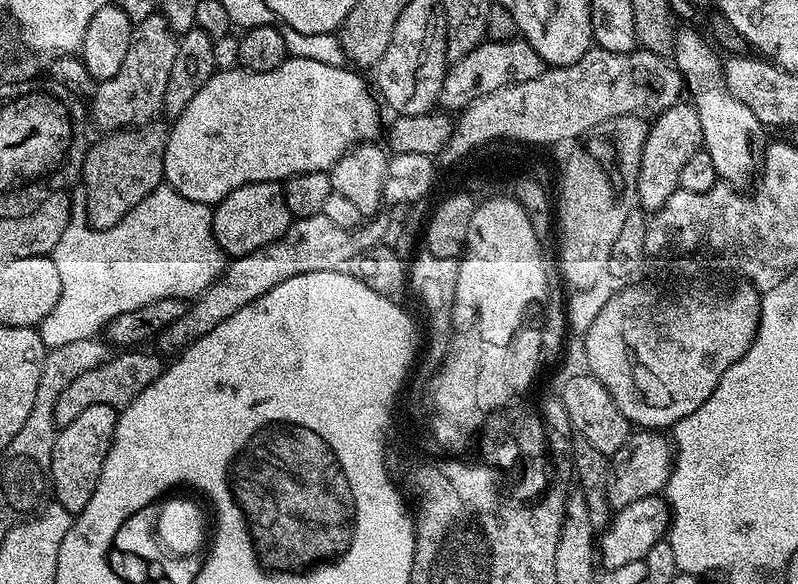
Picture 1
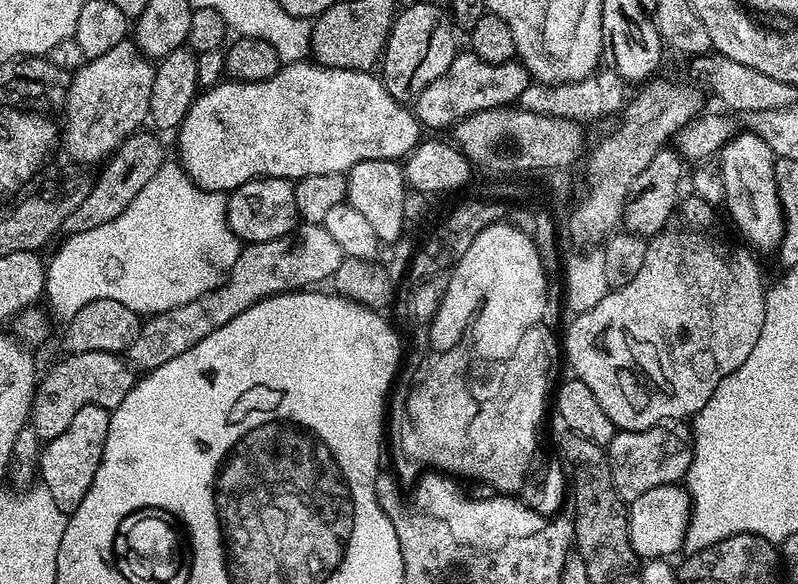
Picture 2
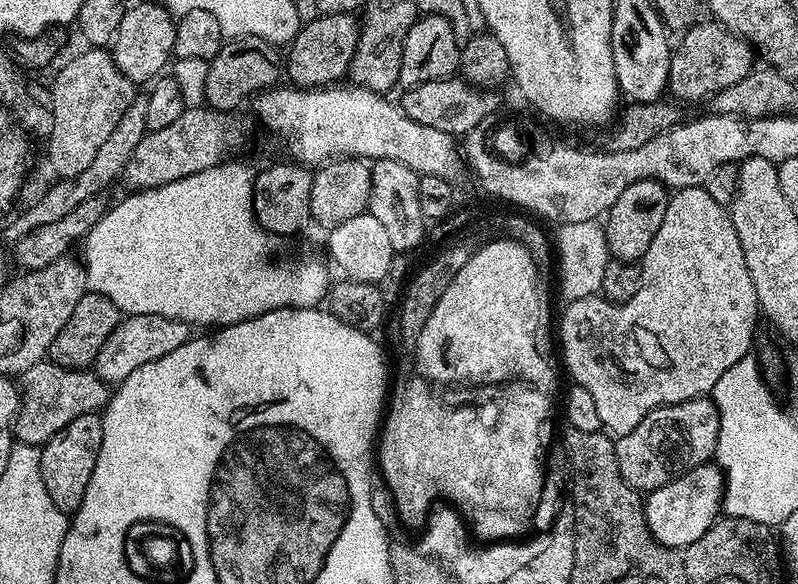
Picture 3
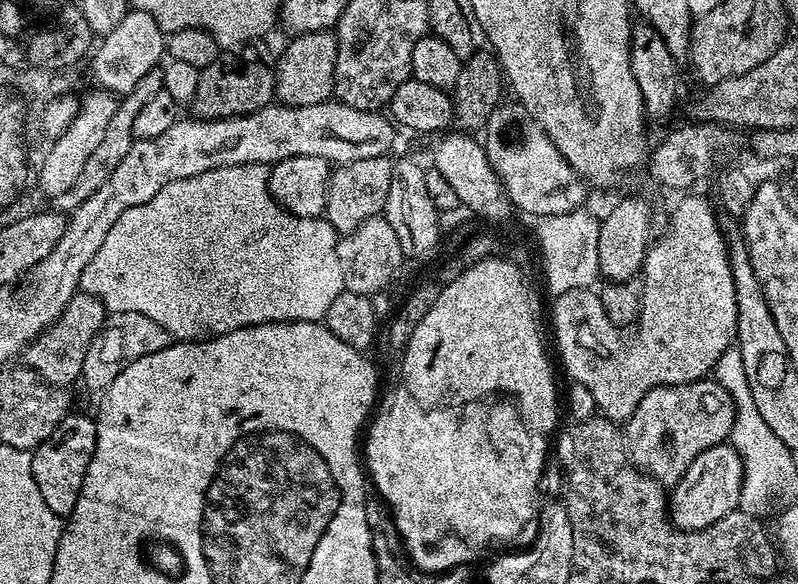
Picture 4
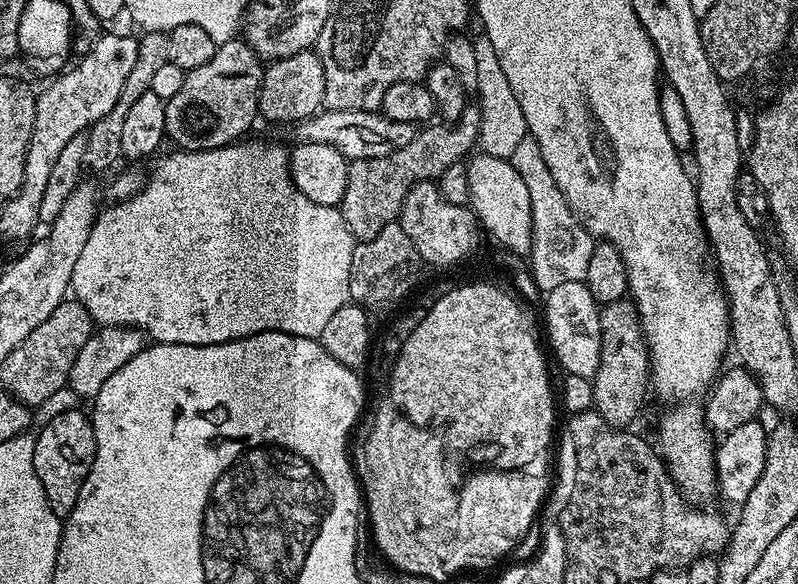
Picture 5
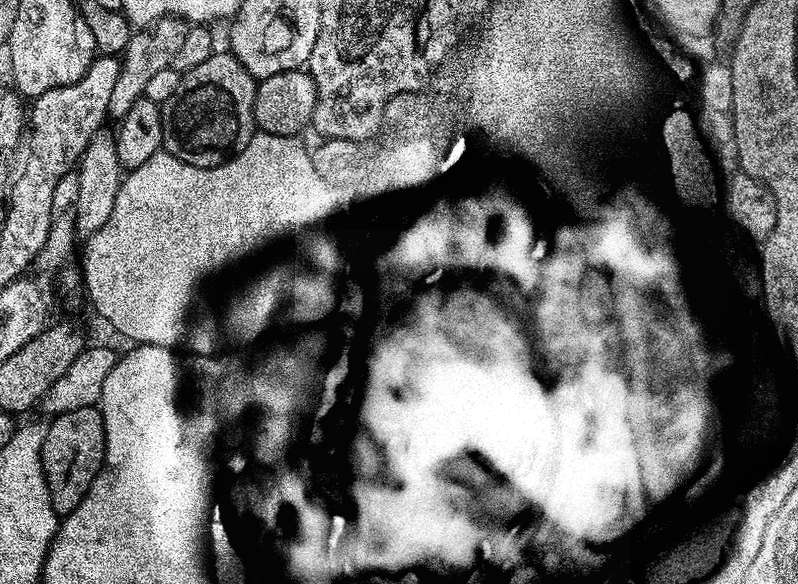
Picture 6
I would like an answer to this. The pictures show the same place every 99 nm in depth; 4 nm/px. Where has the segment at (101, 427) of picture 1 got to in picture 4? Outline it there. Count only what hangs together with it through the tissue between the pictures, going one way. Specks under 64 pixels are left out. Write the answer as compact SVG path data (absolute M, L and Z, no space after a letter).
M69 414L54 430L54 434L50 434L50 438L46 438L46 442L39 444L32 452L34 482L38 482L42 499L46 501L46 506L50 506L50 510L54 510L54 514L66 518L74 510L95 449L95 419L91 415L88 417Z

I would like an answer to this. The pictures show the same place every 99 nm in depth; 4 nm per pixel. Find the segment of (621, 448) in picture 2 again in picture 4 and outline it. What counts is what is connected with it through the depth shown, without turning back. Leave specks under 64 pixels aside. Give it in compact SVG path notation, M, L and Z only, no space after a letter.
M715 378L696 380L692 384L663 384L650 390L638 402L634 414L626 421L626 443L632 463L665 486L673 486L683 477L694 458L716 444L723 444L732 435L736 421L736 403Z

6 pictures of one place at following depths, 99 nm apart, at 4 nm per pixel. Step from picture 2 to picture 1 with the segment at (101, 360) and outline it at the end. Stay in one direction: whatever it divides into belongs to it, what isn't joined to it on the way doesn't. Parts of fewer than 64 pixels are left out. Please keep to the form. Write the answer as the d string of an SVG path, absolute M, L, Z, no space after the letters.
M120 350L115 354L109 355L105 364L94 366L92 370L86 370L66 386L66 390L60 392L58 402L54 406L54 418L57 425L63 426L74 422L82 410L88 409L89 406L110 406L117 410L123 410L146 386L150 386L160 377L164 371L165 361L160 361L152 352L148 350Z

